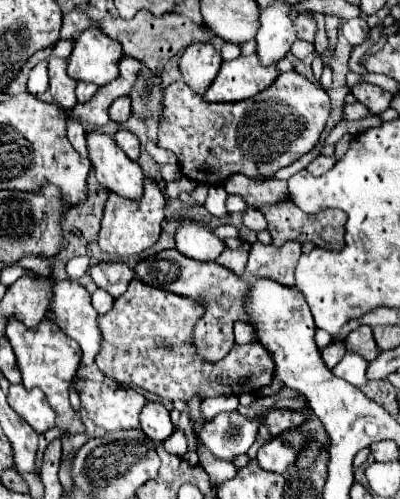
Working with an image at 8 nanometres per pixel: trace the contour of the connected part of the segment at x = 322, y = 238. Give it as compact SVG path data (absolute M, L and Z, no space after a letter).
M285 201L279 205L267 205L261 209L261 213L269 221L269 233L273 237L273 245L281 245L285 241L297 241L297 243L311 241L315 243L315 247L323 247L331 251L339 251L343 247L347 215L339 209L325 209L319 215L307 215L307 213L301 213L301 209L295 207L295 203Z

